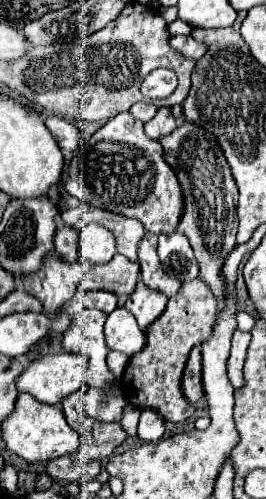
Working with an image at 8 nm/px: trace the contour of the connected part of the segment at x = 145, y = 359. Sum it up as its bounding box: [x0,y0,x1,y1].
[122,277,216,423]

